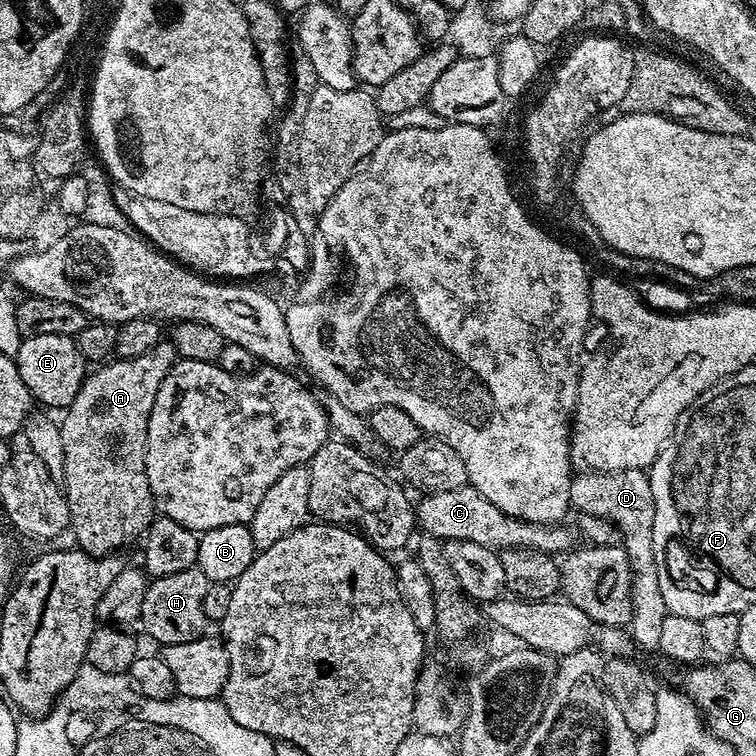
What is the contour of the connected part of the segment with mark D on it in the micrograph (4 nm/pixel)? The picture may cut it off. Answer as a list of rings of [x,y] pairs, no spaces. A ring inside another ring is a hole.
[[[642,468],[617,472],[588,470],[573,475],[570,498],[571,507],[576,512],[598,514],[598,518],[606,518],[620,531],[622,546],[626,550],[632,571],[630,638],[642,648],[659,649],[662,618],[670,613],[666,598],[662,598],[662,586],[658,584],[658,566],[654,558],[654,490],[649,473]]]

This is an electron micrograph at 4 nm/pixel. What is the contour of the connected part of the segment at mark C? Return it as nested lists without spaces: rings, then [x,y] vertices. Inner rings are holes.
[[[465,486],[458,490],[442,490],[441,492],[429,492],[419,497],[418,503],[415,505],[417,525],[427,535],[437,536],[439,540],[465,540],[466,542],[478,542],[478,546],[486,546],[493,550],[502,548],[533,548],[539,552],[549,554],[564,554],[573,547],[573,533],[563,527],[563,523],[554,524],[535,524],[534,522],[526,522],[514,518],[510,514],[506,514],[502,510],[498,510],[498,506],[494,506],[494,502],[490,502],[490,498],[482,498],[482,494],[478,494],[478,490],[471,486]]]

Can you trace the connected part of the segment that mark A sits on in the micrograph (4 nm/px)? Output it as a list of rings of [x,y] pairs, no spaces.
[[[161,340],[140,355],[109,361],[95,369],[98,371],[85,375],[84,385],[63,413],[64,420],[59,421],[62,454],[66,454],[62,484],[68,498],[70,531],[79,551],[99,557],[119,553],[127,544],[135,540],[137,543],[152,525],[157,511],[146,478],[146,434],[150,410],[154,410],[154,398],[158,398],[158,386],[162,386],[162,378],[166,378],[177,358],[171,341]]]

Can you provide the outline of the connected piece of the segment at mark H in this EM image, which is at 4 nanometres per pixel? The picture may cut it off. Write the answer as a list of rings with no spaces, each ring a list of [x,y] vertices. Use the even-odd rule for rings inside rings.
[[[198,567],[190,570],[182,570],[182,574],[166,574],[155,577],[149,583],[146,590],[146,598],[142,600],[142,614],[140,615],[139,627],[144,627],[144,632],[152,640],[157,640],[157,645],[163,646],[174,643],[190,642],[191,639],[198,639],[205,631],[206,621],[202,614],[202,597],[206,595],[209,580],[206,574]]]

